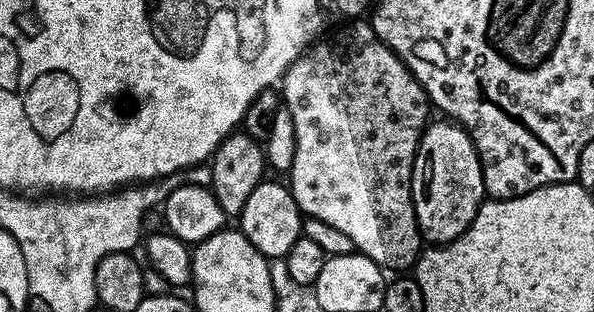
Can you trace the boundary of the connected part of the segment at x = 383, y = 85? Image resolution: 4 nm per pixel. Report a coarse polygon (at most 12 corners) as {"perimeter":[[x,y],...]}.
{"perimeter":[[353,20],[289,65],[302,215],[386,271],[423,249],[431,103]]}

